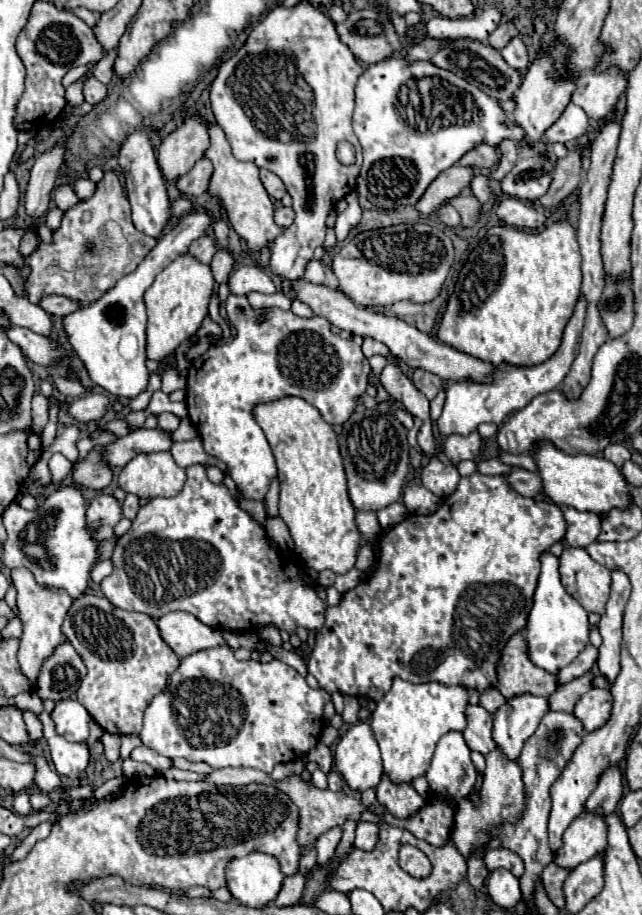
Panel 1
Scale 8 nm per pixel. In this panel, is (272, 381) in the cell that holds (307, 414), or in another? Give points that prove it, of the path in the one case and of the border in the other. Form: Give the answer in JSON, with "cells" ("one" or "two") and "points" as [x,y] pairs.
{"cells":"two","points":[[258,406],[260,404],[269,404],[288,396],[295,396],[302,398],[308,404],[312,404],[314,408],[320,411],[322,418],[333,426]]}

